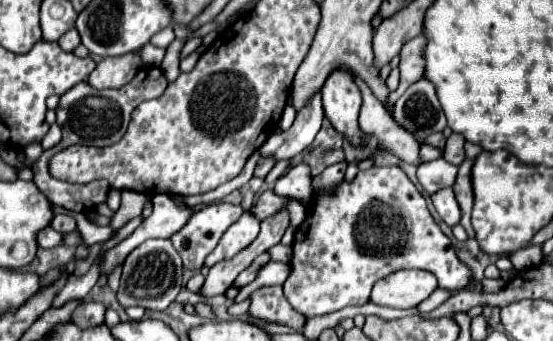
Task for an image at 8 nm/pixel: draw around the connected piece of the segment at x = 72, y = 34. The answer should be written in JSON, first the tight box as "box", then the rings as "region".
{"box":[58,29,80,51],"region":[[[70,29],[70,31],[66,31],[66,33],[58,39],[58,43],[60,43],[60,47],[62,47],[64,51],[74,51],[74,49],[80,45],[80,35],[76,33],[76,29]]]}

